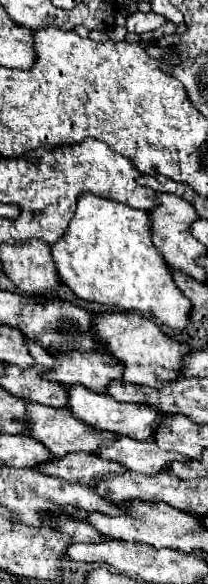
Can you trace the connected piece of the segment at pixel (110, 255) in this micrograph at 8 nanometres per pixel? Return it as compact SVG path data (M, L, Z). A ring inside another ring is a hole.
M82 193L78 195L76 213L66 227L66 233L60 241L50 245L52 261L56 265L56 273L62 285L66 285L76 297L84 301L96 301L100 305L116 307L118 311L138 311L146 317L154 317L156 321L172 327L172 329L184 329L190 319L190 301L186 295L174 285L174 279L170 275L170 267L158 255L152 233L150 233L150 221L148 213L142 209L132 209L124 203L114 203L112 199L98 197L94 193Z

